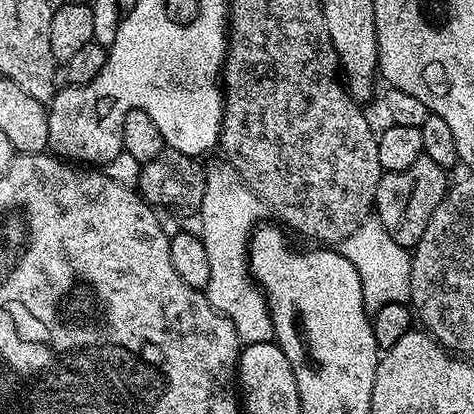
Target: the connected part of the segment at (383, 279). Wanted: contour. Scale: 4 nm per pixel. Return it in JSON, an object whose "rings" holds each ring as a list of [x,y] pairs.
{"rings":[[[376,217],[365,219],[363,225],[359,225],[355,233],[351,233],[351,237],[343,240],[339,245],[339,251],[347,257],[347,261],[351,261],[351,265],[355,265],[359,273],[366,311],[372,313],[383,309],[383,305],[392,303],[409,303],[413,257],[410,248],[398,245],[392,239],[391,233],[383,229],[383,221]]]}

